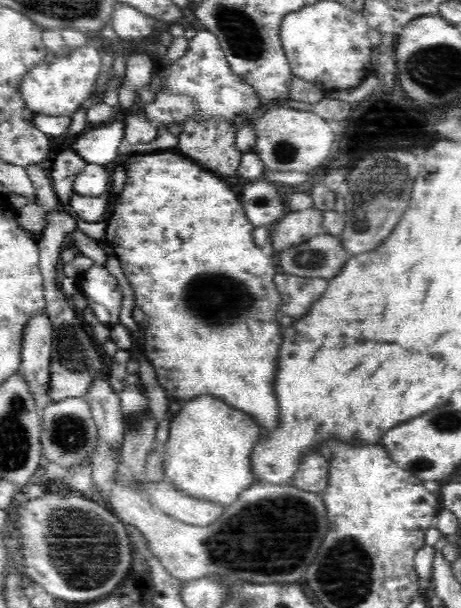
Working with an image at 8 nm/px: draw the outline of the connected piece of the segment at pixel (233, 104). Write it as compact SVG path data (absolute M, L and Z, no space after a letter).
M200 30L189 41L189 49L185 55L172 63L172 67L161 69L163 75L169 79L168 89L164 93L155 91L152 103L142 104L136 98L130 107L136 114L144 115L151 122L158 125L179 123L190 114L198 116L230 116L259 113L262 101L257 101L247 85L240 84L229 72L228 62L222 47L219 47L218 36L210 30Z

